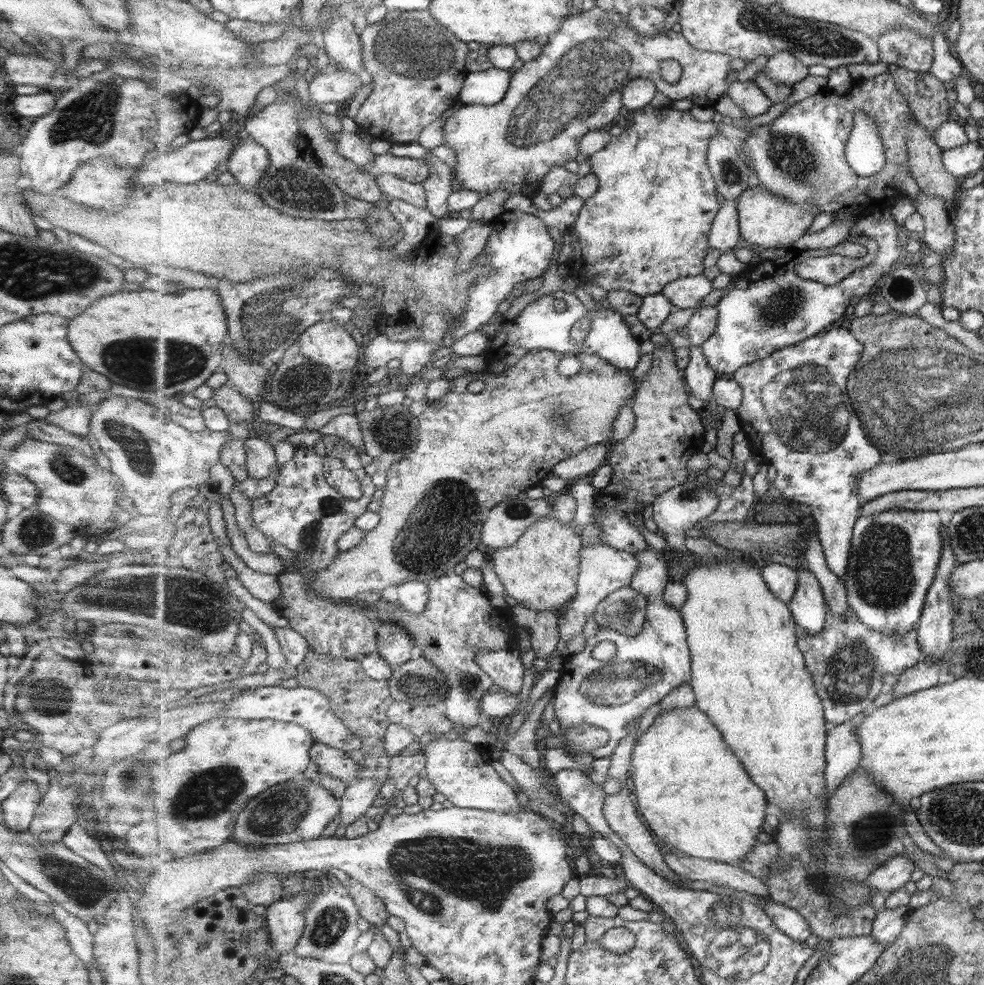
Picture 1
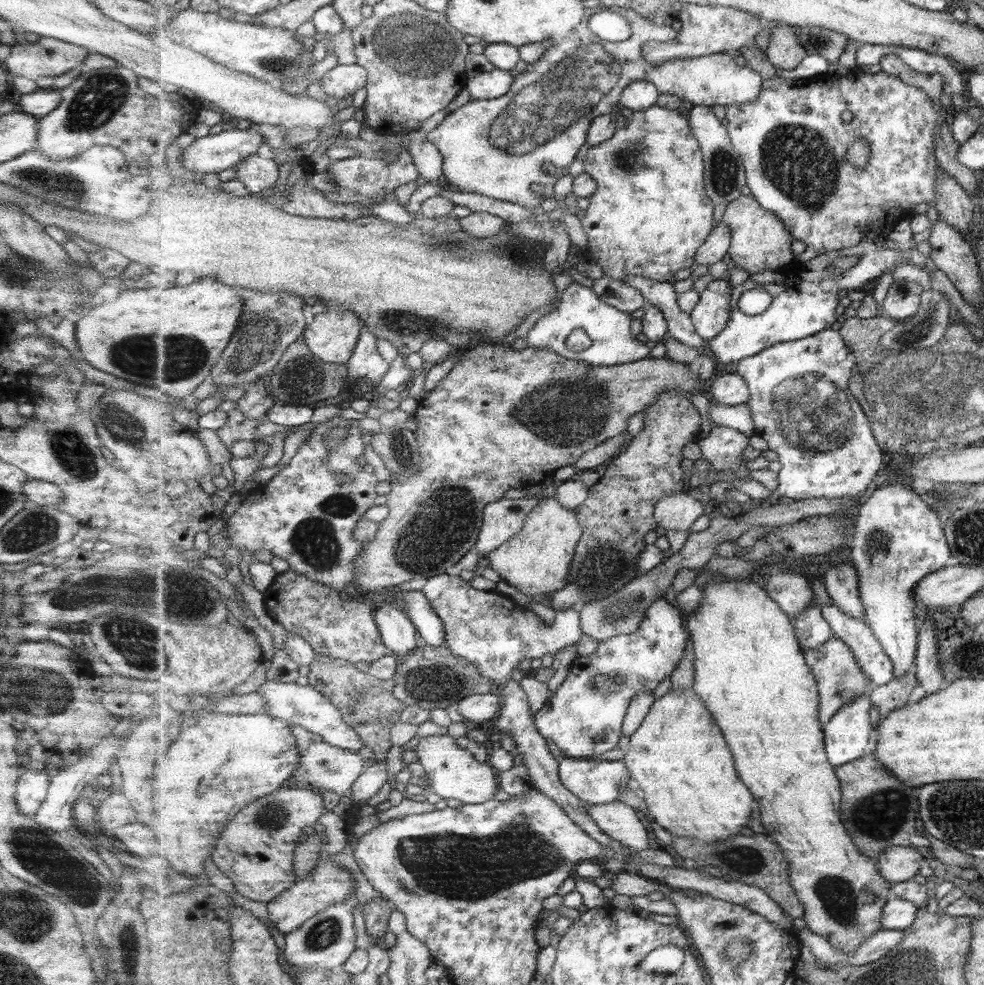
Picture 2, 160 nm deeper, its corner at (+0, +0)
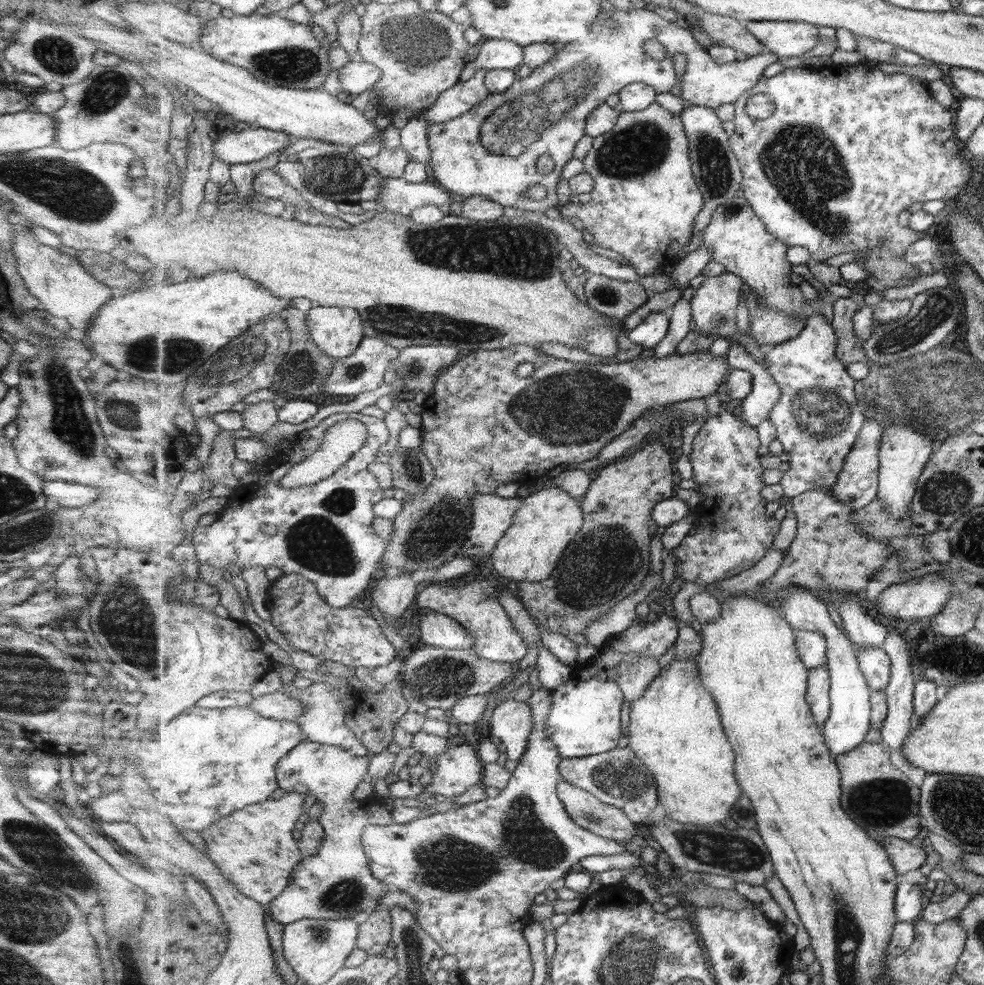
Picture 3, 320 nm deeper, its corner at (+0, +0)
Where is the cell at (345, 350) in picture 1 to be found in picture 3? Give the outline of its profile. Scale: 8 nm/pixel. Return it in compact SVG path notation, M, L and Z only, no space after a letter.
M313 304L307 315L306 323L315 344L335 360L353 356L366 338L365 320L353 308Z

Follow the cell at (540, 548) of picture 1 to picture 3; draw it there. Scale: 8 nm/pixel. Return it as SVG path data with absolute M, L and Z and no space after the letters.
M564 470L552 479L557 486L522 494L522 505L514 516L511 528L489 555L497 575L515 582L541 582L561 564L565 549L585 524L581 498L594 482L586 470Z

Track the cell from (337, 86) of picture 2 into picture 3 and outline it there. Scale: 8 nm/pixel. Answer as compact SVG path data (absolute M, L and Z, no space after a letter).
M362 59L349 60L339 69L339 82L344 92L353 96L363 94L383 78L383 71L373 63Z

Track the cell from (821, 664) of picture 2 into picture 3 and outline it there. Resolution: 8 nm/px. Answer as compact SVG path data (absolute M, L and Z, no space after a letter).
M820 666L812 668L807 674L807 704L810 704L817 724L825 724L831 714L831 700L829 700L829 668Z

